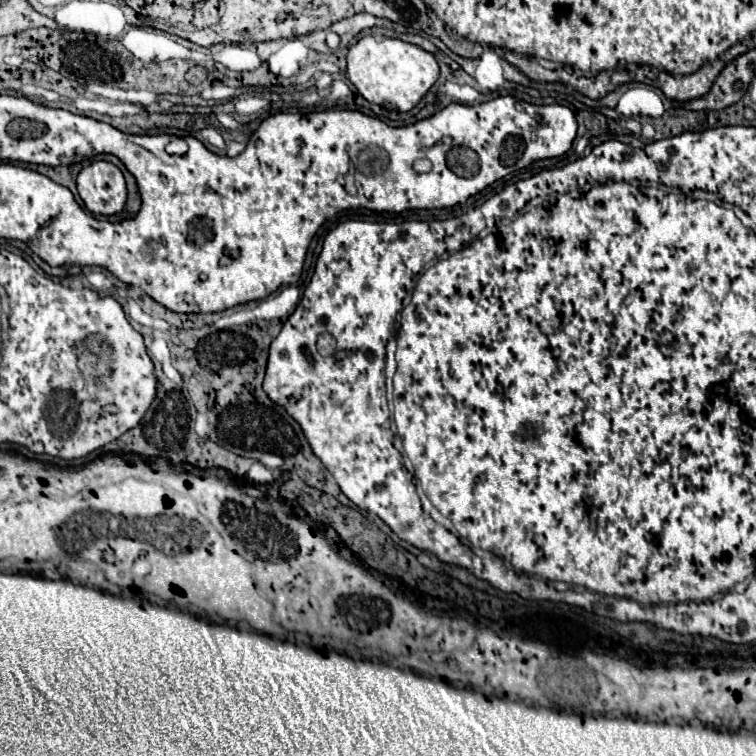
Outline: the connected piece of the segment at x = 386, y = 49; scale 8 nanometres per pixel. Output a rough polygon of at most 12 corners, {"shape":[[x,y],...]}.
{"shape":[[362,37],[348,79],[388,111],[410,111],[436,83],[432,53]]}

